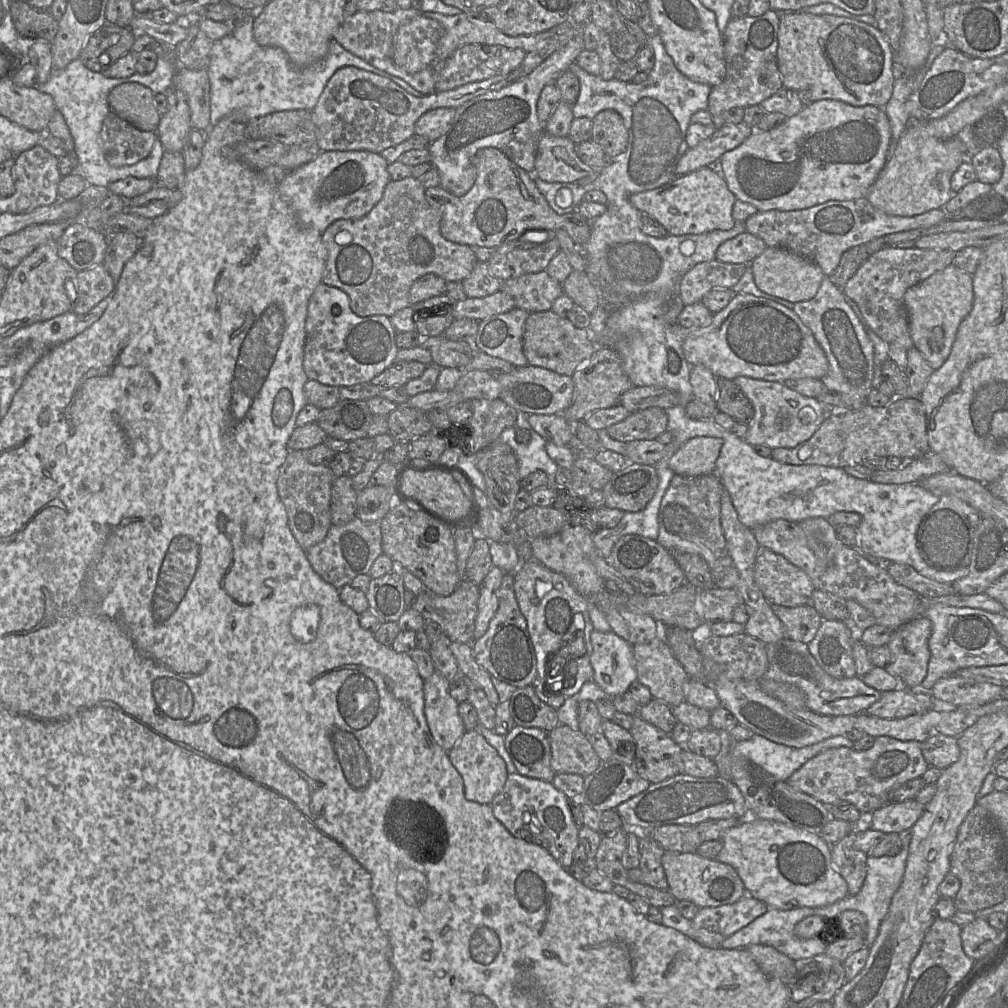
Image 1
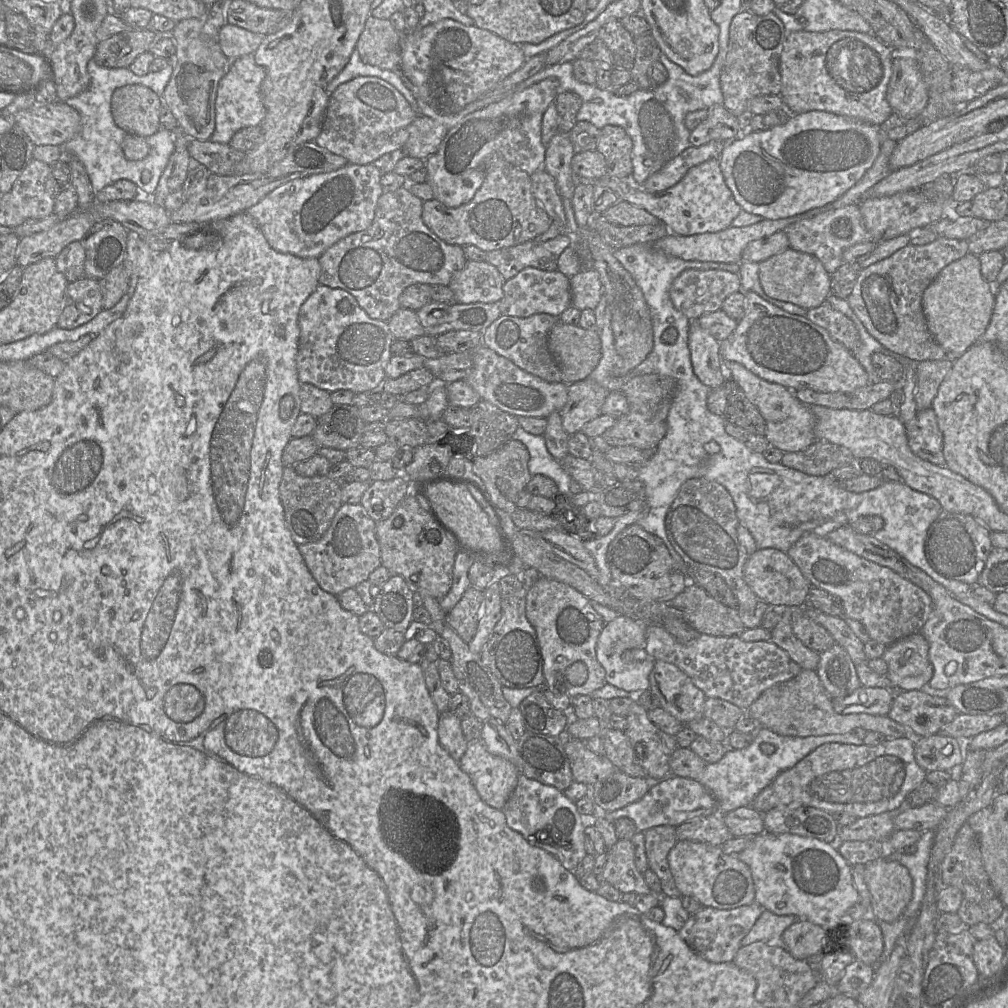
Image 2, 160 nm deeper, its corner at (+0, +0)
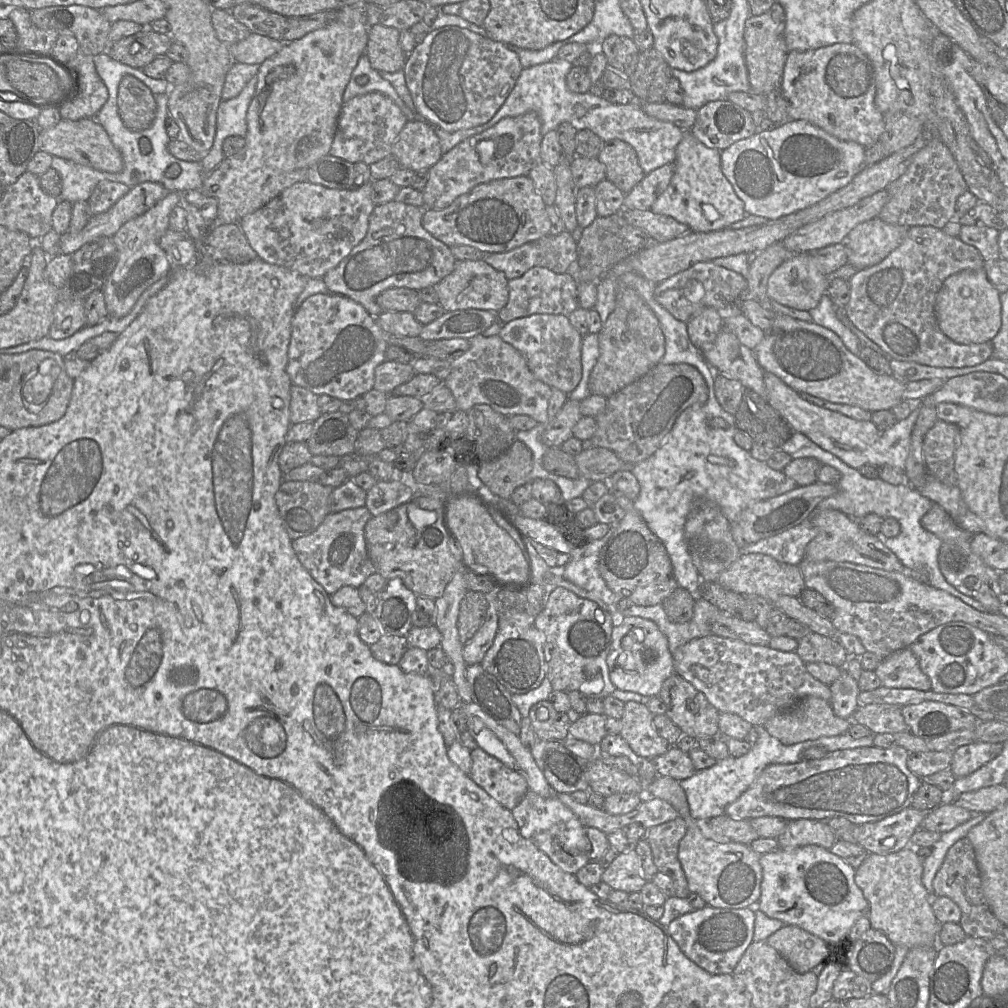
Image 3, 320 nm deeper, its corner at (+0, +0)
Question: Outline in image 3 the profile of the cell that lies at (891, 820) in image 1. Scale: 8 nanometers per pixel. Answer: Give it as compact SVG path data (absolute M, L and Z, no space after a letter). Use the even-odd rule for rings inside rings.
M945 801L928 811L922 821L923 829L944 833L968 821L973 814L970 810L957 806L953 801Z

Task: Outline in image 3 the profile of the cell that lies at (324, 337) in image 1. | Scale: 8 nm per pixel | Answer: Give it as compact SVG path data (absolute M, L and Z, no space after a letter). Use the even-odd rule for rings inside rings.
M314 294L295 311L286 371L293 384L316 395L355 400L374 387L375 369L387 361L388 335L366 309L349 297Z

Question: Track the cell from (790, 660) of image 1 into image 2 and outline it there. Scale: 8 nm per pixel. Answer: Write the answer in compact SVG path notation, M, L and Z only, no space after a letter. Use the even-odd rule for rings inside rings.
M860 685L852 694L832 699L832 705L838 714L867 713L886 716L891 709L893 697L893 692L889 689Z

